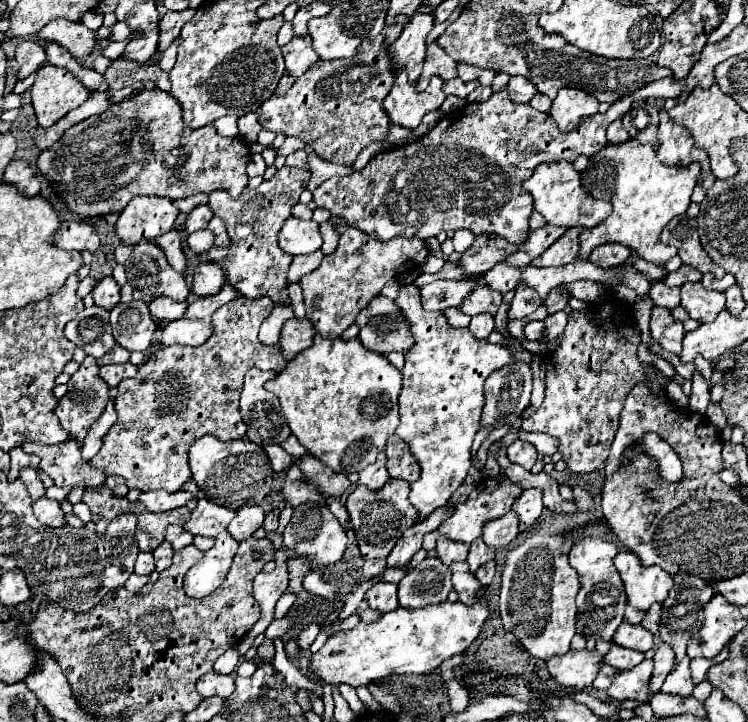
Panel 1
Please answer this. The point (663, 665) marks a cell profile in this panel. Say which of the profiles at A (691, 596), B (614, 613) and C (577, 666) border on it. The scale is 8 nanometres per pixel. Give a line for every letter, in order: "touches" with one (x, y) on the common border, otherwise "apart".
A: touches (671, 650)
B: apart
C: apart

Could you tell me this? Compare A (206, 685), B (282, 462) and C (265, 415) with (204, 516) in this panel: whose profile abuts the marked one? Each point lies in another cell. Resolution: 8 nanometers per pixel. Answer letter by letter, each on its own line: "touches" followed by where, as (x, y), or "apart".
A: apart
B: apart
C: apart

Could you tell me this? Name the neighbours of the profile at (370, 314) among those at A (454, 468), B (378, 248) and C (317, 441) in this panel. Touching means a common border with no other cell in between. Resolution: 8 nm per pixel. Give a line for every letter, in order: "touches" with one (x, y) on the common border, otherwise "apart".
A: touches (407, 324)
B: touches (366, 306)
C: touches (367, 348)

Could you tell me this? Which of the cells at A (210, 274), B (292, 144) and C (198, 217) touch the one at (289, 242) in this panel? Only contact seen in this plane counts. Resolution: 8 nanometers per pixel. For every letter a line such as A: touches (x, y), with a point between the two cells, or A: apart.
A: apart
B: apart
C: apart

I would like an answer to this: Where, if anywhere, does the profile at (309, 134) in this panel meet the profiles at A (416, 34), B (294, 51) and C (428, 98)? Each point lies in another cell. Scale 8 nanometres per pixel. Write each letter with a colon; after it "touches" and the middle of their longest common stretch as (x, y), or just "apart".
A: touches (392, 58)
B: touches (307, 69)
C: touches (386, 96)

